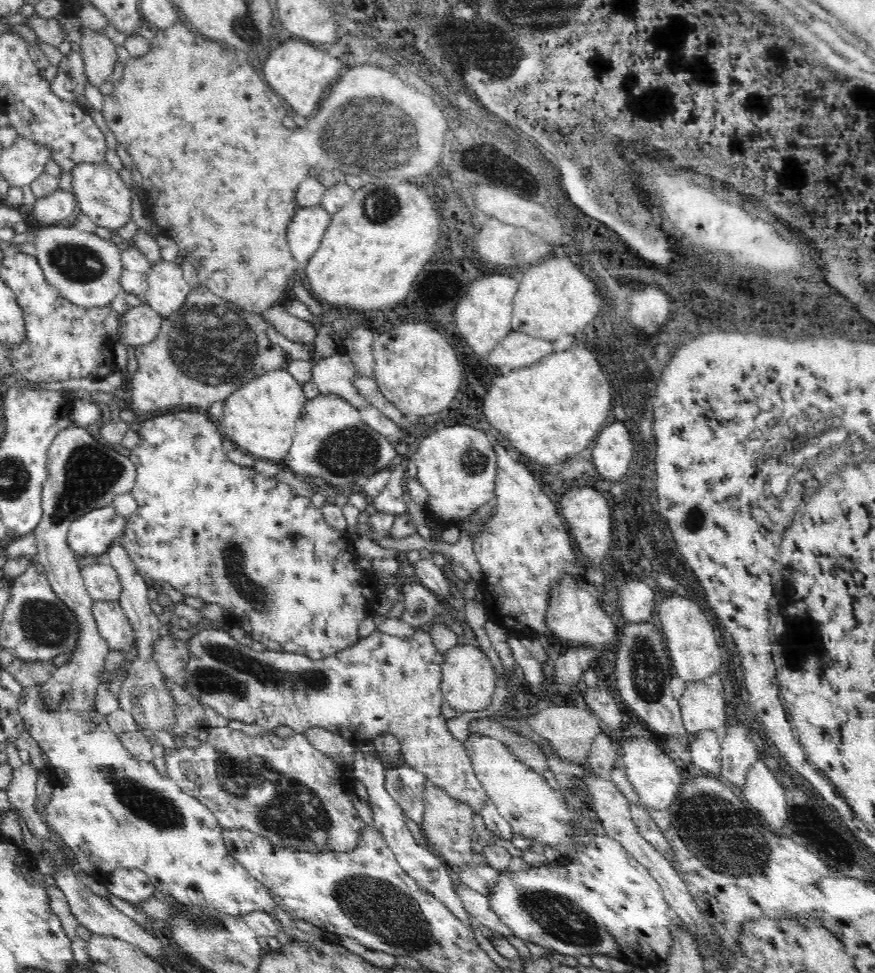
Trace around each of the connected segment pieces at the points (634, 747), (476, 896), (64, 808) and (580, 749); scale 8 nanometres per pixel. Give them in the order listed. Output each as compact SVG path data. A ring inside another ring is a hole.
M632 736L627 740L628 742L622 744L622 765L628 780L640 796L640 804L657 810L668 810L682 788L683 769L678 767L678 763L674 763L674 759L652 740L644 736Z
M458 881L456 882L456 890L464 901L464 908L476 917L480 924L488 926L496 934L502 934L504 938L515 936L514 929L508 923L505 923L492 907L489 896L480 894L468 885L461 884Z
M36 681L23 686L17 709L25 730L46 752L50 768L56 774L52 802L46 806L48 820L71 848L82 871L89 875L98 871L110 873L117 867L137 869L173 903L234 918L258 911L269 913L278 906L270 889L236 860L226 847L225 828L216 813L200 799L182 790L174 779L160 775L152 762L134 758L100 711L95 708L78 711L48 707L42 684L42 681Z
M551 705L538 714L528 717L528 724L538 735L550 741L558 756L566 761L581 764L586 763L593 739L602 733L598 725L598 718L590 710L578 706Z

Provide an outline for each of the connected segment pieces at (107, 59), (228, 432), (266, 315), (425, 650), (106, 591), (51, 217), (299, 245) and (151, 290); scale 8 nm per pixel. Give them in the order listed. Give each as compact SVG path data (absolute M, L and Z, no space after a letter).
M90 25L79 28L79 46L86 63L86 75L94 86L106 82L112 74L116 62L116 44L106 34L105 29L96 29Z
M284 366L269 370L232 391L223 400L222 414L216 421L224 437L235 442L240 449L281 463L290 449L295 424L302 417L308 399L303 385Z
M280 302L266 307L259 313L261 320L272 326L278 334L294 342L304 343L306 346L315 342L317 330L308 321L290 314Z
M215 628L209 630L202 630L198 634L191 637L191 658L187 669L187 678L185 679L185 688L198 698L201 704L206 704L216 712L220 713L229 721L241 721L247 724L258 724L265 732L271 732L278 726L288 726L290 730L295 733L302 733L306 728L310 726L320 726L326 728L335 734L341 735L344 739L349 740L352 744L356 741L373 740L380 734L389 733L392 734L400 743L401 750L406 762L410 763L412 767L416 767L420 772L423 772L428 779L436 783L436 785L448 789L448 792L452 793L452 796L456 796L460 799L472 803L472 806L479 812L480 807L486 798L486 794L481 787L481 784L474 776L473 770L469 765L469 758L465 753L463 744L460 740L454 738L454 734L450 732L448 728L448 718L442 713L441 702L444 700L439 689L440 680L440 668L443 663L443 654L432 643L432 639L428 636L423 628L418 629L417 634L414 636L412 643L401 642L399 638L387 632L380 632L378 628L370 634L370 636L364 636L359 638L359 642L356 642L353 646L346 648L336 654L330 654L324 656L324 658L314 659L306 654L294 654L292 652L284 652L280 650L273 650L273 648L266 648L266 650L256 650L246 646L246 644L240 644L230 636L226 628Z
M103 559L81 568L82 583L95 602L119 603L123 594L123 580L112 563Z
M58 187L52 193L37 199L32 215L41 226L50 226L58 220L71 219L77 211L76 195L70 190Z
M320 204L299 207L288 226L288 244L297 265L307 264L328 230L331 214Z
M164 259L153 264L148 274L147 285L147 291L143 296L144 302L161 317L178 310L191 291L188 282L182 277L182 267Z

